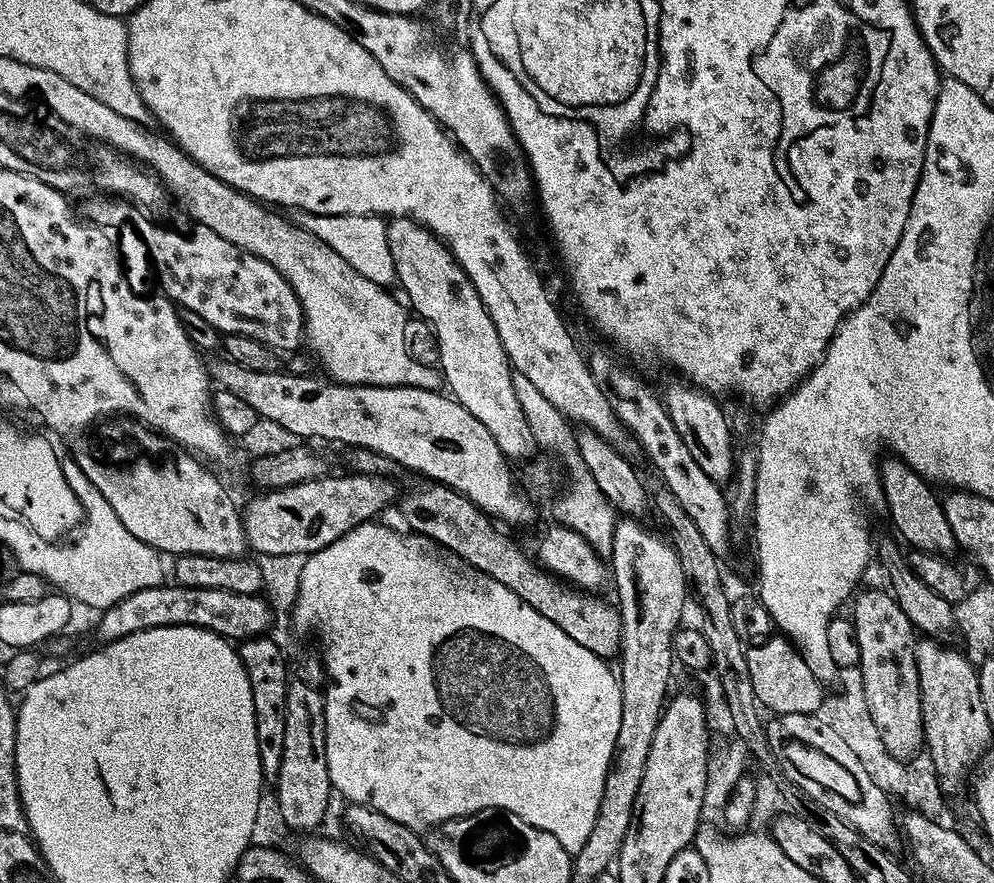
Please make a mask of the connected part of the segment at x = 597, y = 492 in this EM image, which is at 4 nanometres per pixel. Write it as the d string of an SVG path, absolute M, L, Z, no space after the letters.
M513 371L512 385L514 394L518 394L518 404L522 406L522 414L526 414L526 422L530 424L530 430L536 439L539 447L545 452L553 452L556 456L564 459L564 464L568 467L568 472L572 475L572 481L568 484L568 489L559 493L556 505L553 506L552 512L556 515L555 523L557 525L574 530L588 543L593 551L599 553L601 557L608 558L612 555L612 539L618 513L608 501L598 484L594 482L594 475L586 468L582 460L582 454L576 445L576 432L567 416L563 416L557 408L550 406L549 400L541 394L526 378L526 374Z

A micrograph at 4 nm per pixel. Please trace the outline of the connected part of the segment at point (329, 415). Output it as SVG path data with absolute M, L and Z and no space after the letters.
M219 358L220 360L208 360L206 364L206 371L213 381L220 383L219 387L230 394L238 394L238 398L242 398L242 402L246 402L246 406L254 406L256 415L262 419L269 419L273 422L278 422L279 425L284 426L286 430L290 430L293 434L298 434L303 438L314 436L316 438L324 438L334 442L342 442L344 446L351 446L354 448L368 448L371 452L379 452L380 455L386 458L393 459L394 462L401 465L404 470L412 474L419 474L421 477L428 477L428 479L436 481L439 484L444 484L447 487L453 488L454 491L460 492L470 502L477 505L477 507L486 510L488 516L495 518L497 521L505 520L508 524L524 524L532 516L533 501L527 495L516 489L516 484L512 481L512 472L509 461L505 459L503 453L500 452L498 445L495 444L494 438L490 431L486 430L486 426L482 426L482 422L478 422L478 418L474 418L474 414L470 414L470 410L466 410L456 399L451 395L445 394L440 390L433 390L431 388L382 388L375 384L341 384L339 381L322 377L314 378L312 376L302 376L300 374L290 374L277 370L275 372L259 372L258 370L246 370L246 366L238 366L233 360L227 358Z

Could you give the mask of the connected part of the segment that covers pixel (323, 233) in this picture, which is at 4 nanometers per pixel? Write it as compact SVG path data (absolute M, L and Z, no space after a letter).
M290 208L286 212L287 219L299 228L305 228L311 236L316 236L334 254L342 254L362 278L370 278L370 282L392 286L397 283L394 270L394 258L388 245L388 225L379 216L323 216L313 212L303 212L301 208Z

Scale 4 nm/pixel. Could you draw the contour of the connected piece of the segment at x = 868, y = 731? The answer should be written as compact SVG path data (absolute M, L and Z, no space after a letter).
M859 687L852 688L841 696L829 695L821 704L818 715L822 722L826 722L826 726L834 726L835 732L844 739L846 746L854 750L858 762L862 762L866 774L870 774L872 784L878 790L882 790L891 799L906 802L911 811L920 812L924 817L940 824L942 828L957 827L958 823L955 822L954 814L944 800L944 790L940 787L940 780L935 768L932 767L932 759L928 753L917 753L914 759L905 762L894 759L882 746L880 736L868 713L863 691Z

